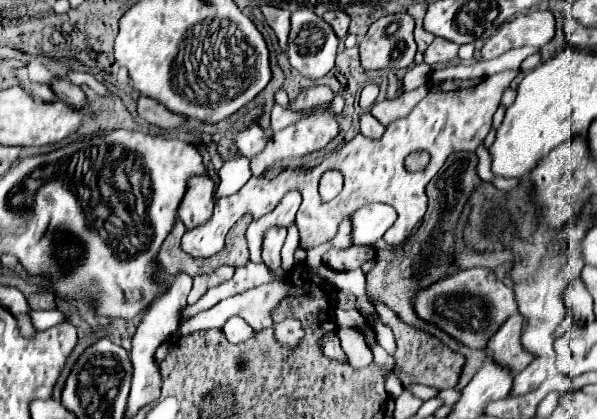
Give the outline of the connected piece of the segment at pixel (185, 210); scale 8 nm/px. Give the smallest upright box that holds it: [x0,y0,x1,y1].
[178,174,214,230]

